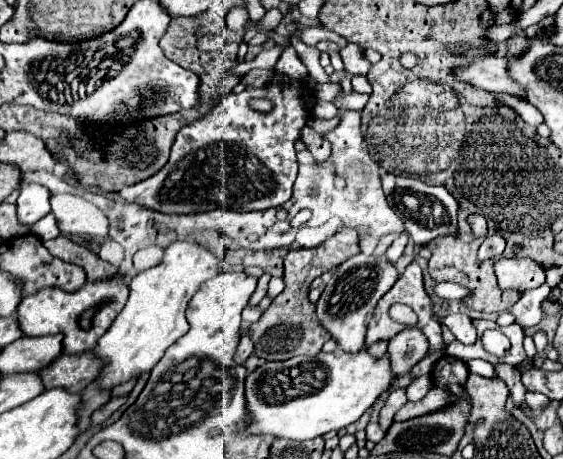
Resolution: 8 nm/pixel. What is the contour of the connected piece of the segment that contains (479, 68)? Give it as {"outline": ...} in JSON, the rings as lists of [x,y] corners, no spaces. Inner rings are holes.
{"outline":[[[497,52],[495,56],[481,58],[475,64],[471,64],[469,68],[459,70],[459,74],[471,86],[477,86],[477,88],[483,88],[483,90],[489,90],[489,92],[511,94],[511,96],[517,96],[517,98],[523,98],[523,100],[527,98],[523,86],[519,86],[507,74],[505,52]]]}

